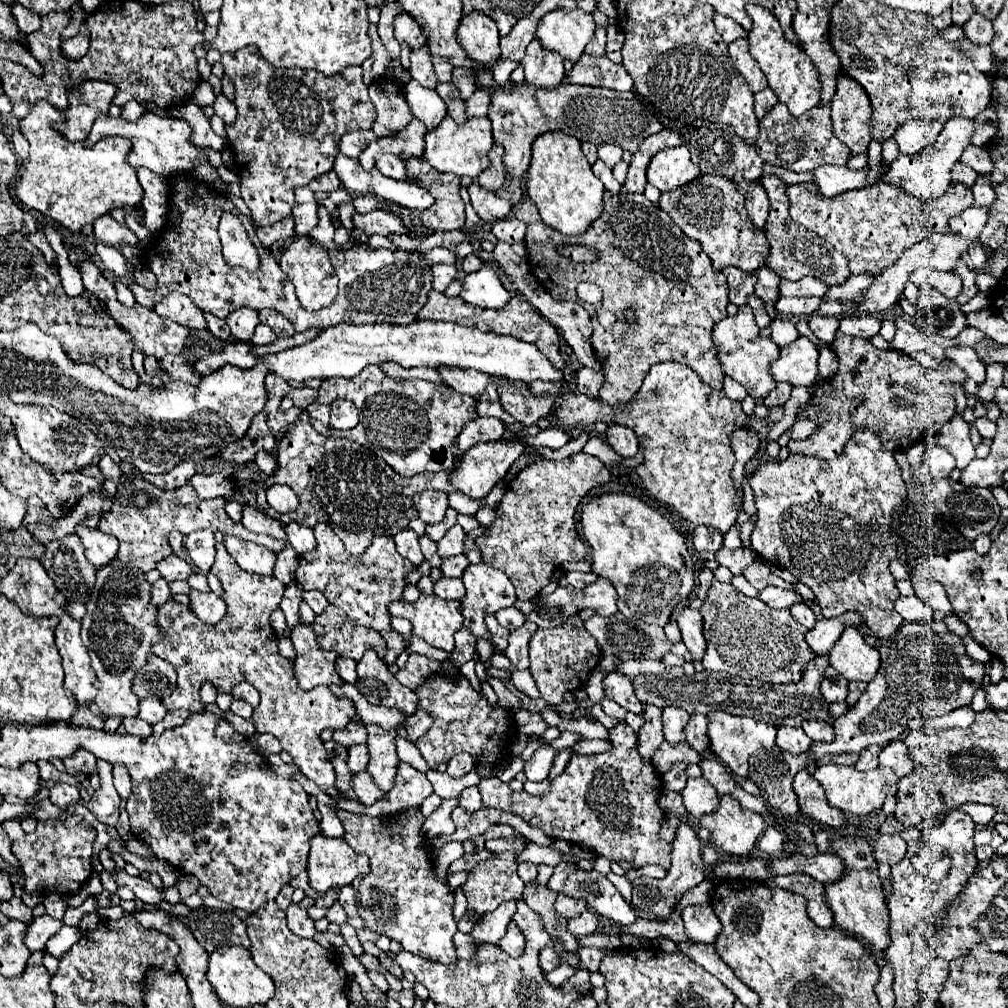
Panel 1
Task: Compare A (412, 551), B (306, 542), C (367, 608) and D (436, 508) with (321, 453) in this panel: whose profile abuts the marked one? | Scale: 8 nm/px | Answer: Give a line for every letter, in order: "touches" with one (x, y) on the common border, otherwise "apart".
A: touches (400, 531)
B: touches (298, 524)
C: touches (342, 541)
D: touches (424, 491)

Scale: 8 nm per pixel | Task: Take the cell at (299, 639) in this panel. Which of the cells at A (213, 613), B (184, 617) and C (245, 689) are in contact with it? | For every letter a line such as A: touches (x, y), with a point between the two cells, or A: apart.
A: apart
B: touches (298, 683)
C: apart

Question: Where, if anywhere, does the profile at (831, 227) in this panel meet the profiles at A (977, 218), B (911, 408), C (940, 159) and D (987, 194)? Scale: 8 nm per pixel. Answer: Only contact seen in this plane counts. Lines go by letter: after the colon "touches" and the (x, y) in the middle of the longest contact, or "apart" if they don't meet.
A: touches (956, 215)
B: apart
C: touches (915, 196)
D: touches (972, 196)

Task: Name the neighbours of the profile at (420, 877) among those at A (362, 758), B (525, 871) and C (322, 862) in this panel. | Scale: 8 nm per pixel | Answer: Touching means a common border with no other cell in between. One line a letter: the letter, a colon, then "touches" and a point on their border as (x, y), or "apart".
A: apart
B: apart
C: touches (359, 853)

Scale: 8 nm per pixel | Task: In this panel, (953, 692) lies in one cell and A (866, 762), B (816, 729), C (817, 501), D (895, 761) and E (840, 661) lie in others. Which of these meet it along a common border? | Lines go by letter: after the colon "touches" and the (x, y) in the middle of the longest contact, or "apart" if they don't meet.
A: touches (869, 745)
B: touches (826, 741)
C: touches (893, 634)
D: touches (892, 741)
E: touches (879, 666)

